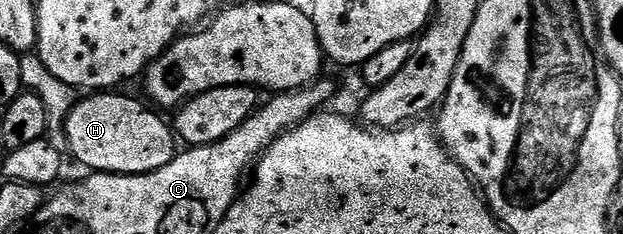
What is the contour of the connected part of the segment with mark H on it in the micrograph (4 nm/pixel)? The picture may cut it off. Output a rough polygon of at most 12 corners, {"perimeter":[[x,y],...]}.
{"perimeter":[[79,98],[65,146],[94,173],[143,175],[176,154],[153,106]]}

